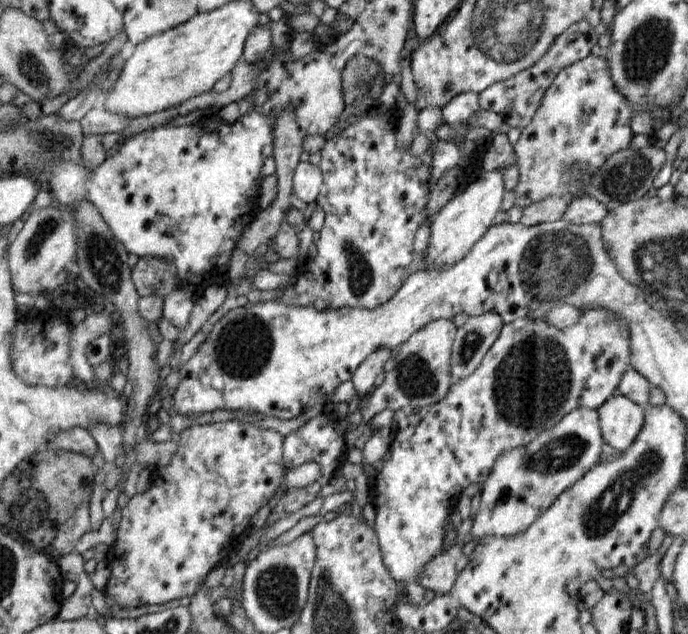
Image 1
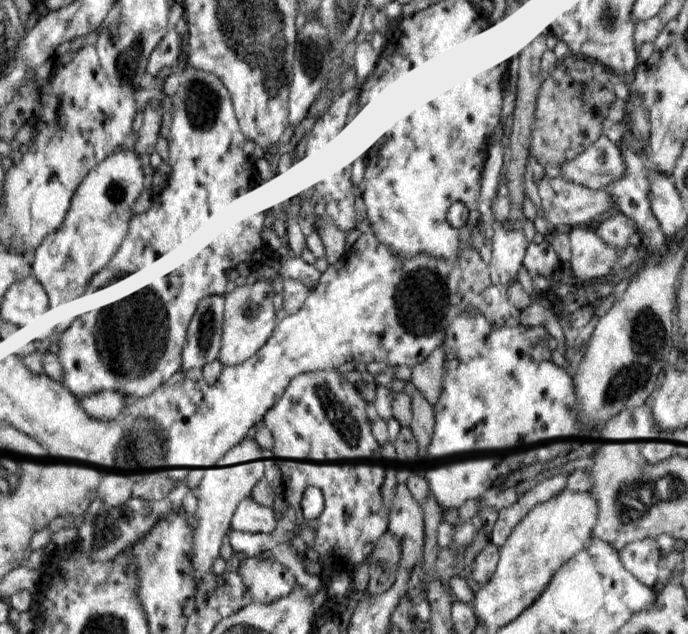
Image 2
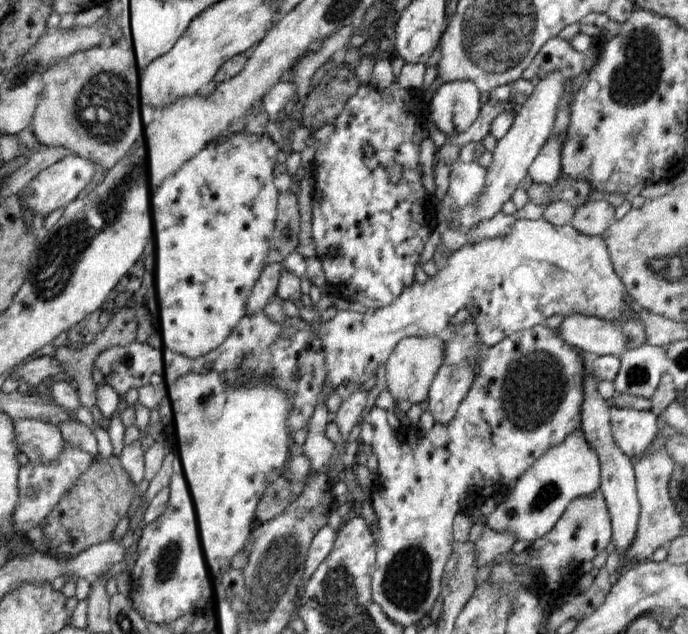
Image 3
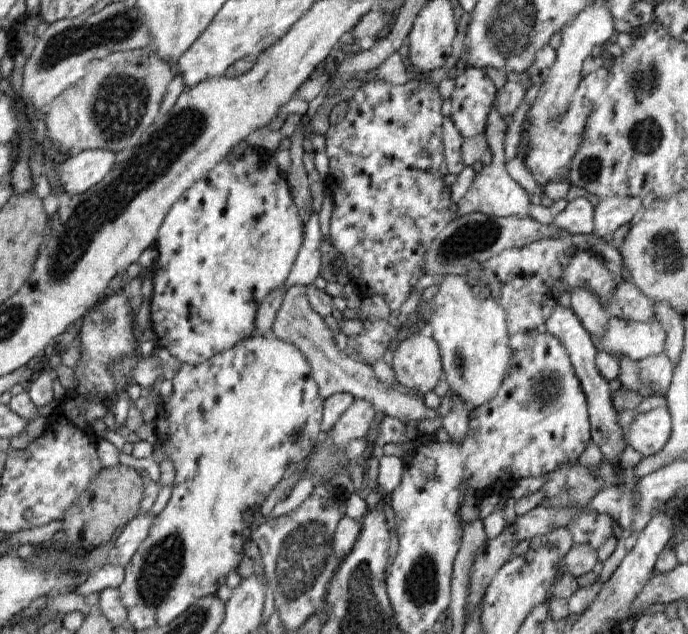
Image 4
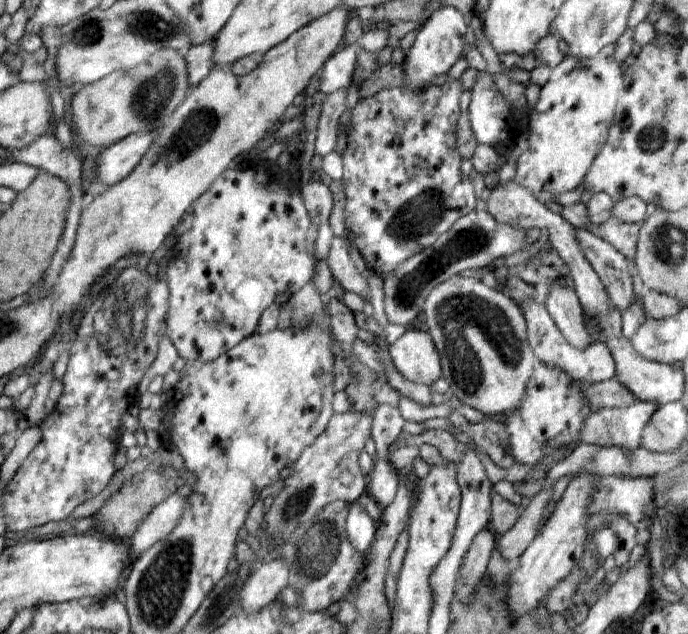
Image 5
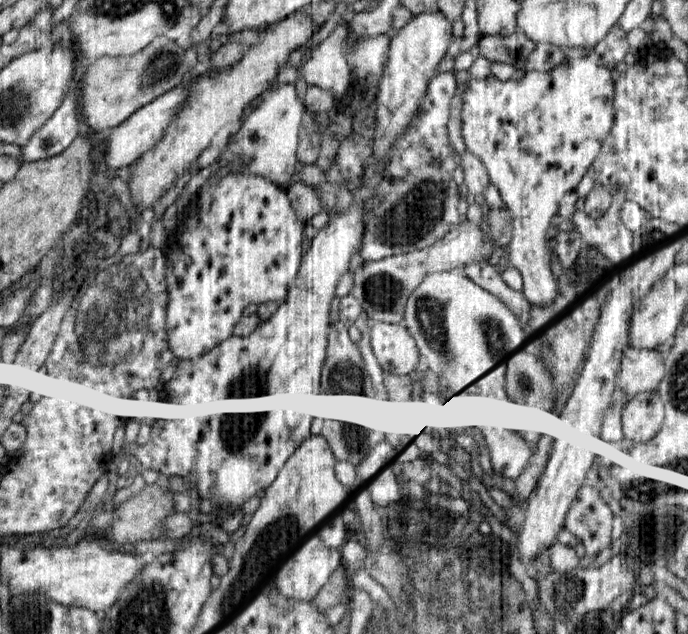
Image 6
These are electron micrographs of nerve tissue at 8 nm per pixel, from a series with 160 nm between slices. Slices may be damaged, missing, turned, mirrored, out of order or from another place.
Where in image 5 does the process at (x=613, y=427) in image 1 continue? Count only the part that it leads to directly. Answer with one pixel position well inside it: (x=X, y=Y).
(x=668, y=428)

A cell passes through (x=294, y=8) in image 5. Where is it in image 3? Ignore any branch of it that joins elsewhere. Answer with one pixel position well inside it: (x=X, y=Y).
(x=238, y=23)

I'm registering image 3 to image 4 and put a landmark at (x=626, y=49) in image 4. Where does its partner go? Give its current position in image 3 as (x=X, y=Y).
(x=623, y=49)

